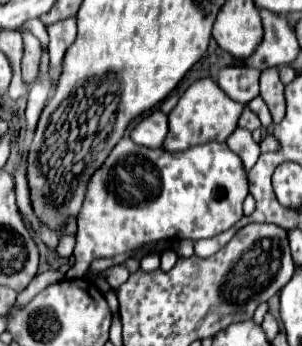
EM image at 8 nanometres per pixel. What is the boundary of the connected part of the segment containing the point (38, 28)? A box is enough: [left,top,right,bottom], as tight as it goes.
[25,18,49,50]

